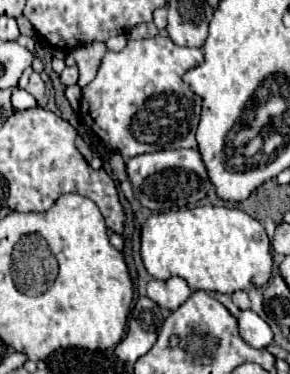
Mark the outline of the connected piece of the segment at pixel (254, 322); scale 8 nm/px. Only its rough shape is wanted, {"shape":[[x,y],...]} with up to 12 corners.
{"shape":[[253,310],[237,316],[239,336],[253,348],[273,342],[269,324]]}

